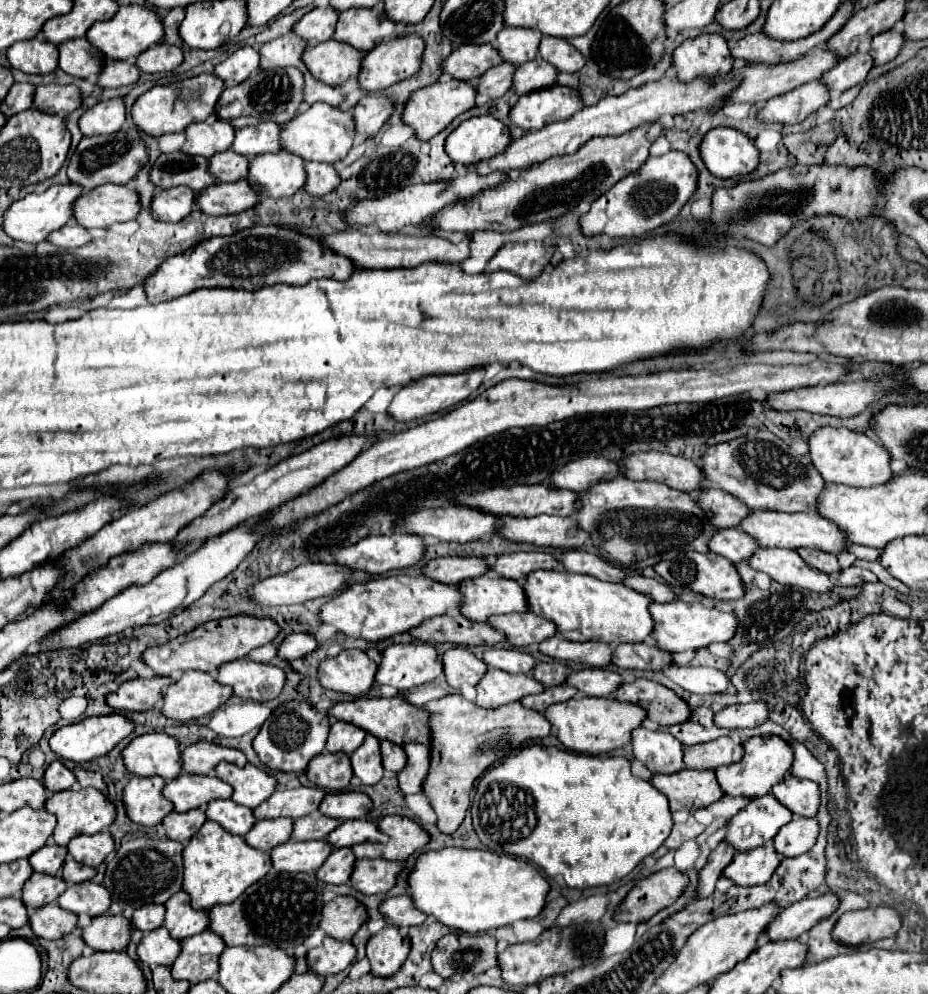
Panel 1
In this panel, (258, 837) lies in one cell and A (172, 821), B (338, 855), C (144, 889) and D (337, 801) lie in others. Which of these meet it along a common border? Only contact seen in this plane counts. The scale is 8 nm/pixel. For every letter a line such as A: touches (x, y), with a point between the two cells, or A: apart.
A: apart
B: apart
C: apart
D: apart

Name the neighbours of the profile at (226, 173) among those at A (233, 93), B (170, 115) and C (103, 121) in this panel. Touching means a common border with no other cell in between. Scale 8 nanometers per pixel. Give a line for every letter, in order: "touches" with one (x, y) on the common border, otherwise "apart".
A: apart
B: apart
C: apart

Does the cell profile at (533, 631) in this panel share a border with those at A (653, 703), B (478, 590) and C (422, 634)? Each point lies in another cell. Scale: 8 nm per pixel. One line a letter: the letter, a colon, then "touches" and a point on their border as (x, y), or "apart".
A: apart
B: touches (507, 613)
C: touches (496, 629)

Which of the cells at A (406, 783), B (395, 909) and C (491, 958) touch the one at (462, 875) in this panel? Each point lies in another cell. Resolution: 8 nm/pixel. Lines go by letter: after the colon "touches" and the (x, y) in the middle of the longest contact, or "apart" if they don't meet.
A: apart
B: touches (417, 907)
C: touches (470, 934)

